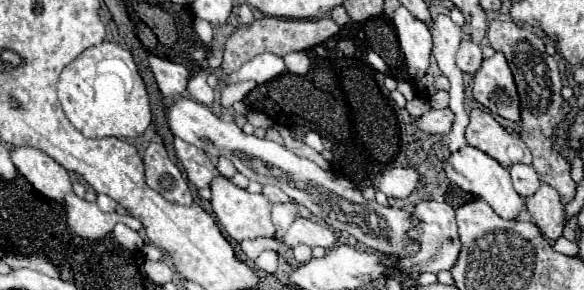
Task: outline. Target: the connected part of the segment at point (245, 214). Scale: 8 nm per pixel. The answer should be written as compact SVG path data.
M216 175L212 179L210 189L212 189L212 197L210 197L212 211L218 217L218 223L222 225L222 229L226 231L226 235L230 239L234 239L236 243L240 243L244 239L274 237L274 225L270 221L270 201L264 199L264 195L240 189L230 179L226 179L222 175Z

